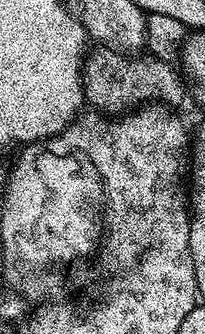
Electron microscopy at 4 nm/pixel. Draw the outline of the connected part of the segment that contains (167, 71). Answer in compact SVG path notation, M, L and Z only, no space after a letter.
M104 47L95 49L93 54L90 52L84 58L83 84L86 102L102 114L124 115L146 103L173 103L169 101L181 101L187 97L182 74L178 70L177 74L167 62L137 61L141 59L134 59L124 53L116 53L114 49Z

